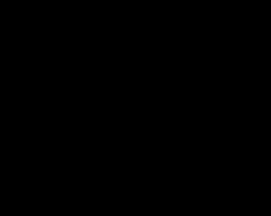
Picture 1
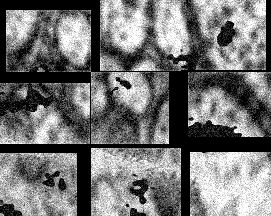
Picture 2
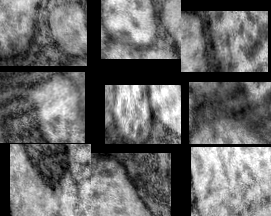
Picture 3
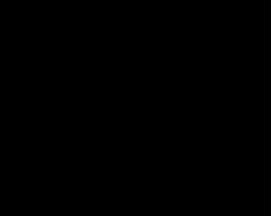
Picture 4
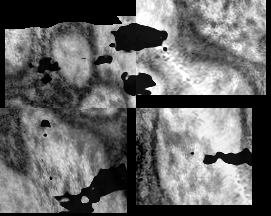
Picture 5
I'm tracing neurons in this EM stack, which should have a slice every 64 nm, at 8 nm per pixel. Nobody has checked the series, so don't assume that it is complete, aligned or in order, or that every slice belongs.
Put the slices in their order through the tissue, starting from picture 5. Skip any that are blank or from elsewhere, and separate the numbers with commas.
5, 2, 3

